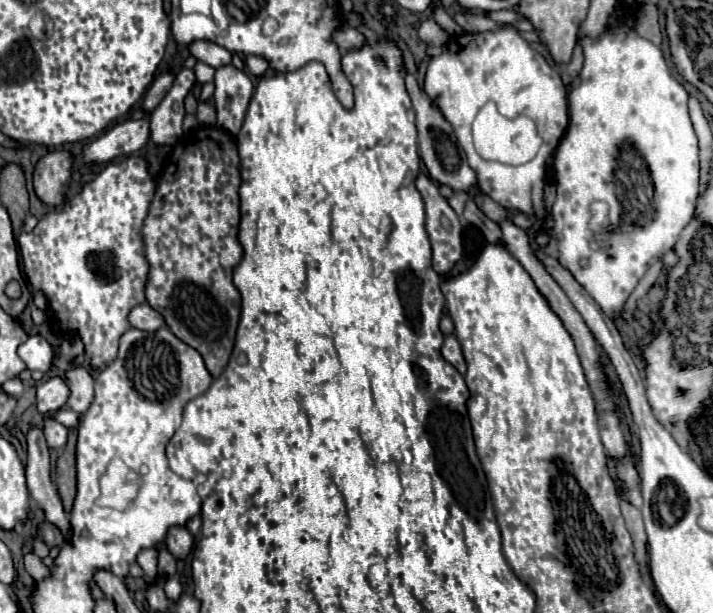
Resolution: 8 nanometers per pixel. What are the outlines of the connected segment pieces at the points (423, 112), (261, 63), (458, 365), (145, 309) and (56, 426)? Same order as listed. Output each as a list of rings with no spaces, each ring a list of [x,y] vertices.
[[[407,73],[405,83],[407,83],[407,91],[411,95],[411,101],[413,101],[413,109],[417,113],[419,155],[421,155],[421,161],[423,161],[423,165],[427,169],[427,175],[433,181],[437,181],[439,185],[451,187],[453,191],[469,191],[473,185],[477,185],[477,173],[469,167],[467,157],[463,153],[463,149],[459,147],[451,125],[445,121],[445,117],[441,115],[439,107],[433,105],[433,101],[419,89],[419,83],[411,73]]]
[[[247,55],[247,59],[245,59],[245,63],[247,63],[247,69],[253,73],[253,75],[263,75],[265,71],[267,71],[267,67],[269,67],[269,61],[265,59],[265,57],[257,57],[257,55]]]
[[[447,335],[447,337],[445,337],[445,343],[443,343],[443,347],[441,347],[441,355],[443,355],[443,359],[445,359],[447,363],[451,363],[461,375],[465,373],[467,365],[465,365],[465,359],[463,359],[463,353],[461,353],[461,345],[459,345],[459,341],[457,341],[455,335]]]
[[[141,303],[129,311],[129,323],[131,327],[141,331],[157,331],[165,325],[163,317],[155,309],[151,309],[147,303]]]
[[[49,417],[49,419],[45,419],[43,433],[45,433],[47,445],[51,449],[63,449],[65,447],[65,443],[67,443],[67,427],[65,425],[61,425]]]

